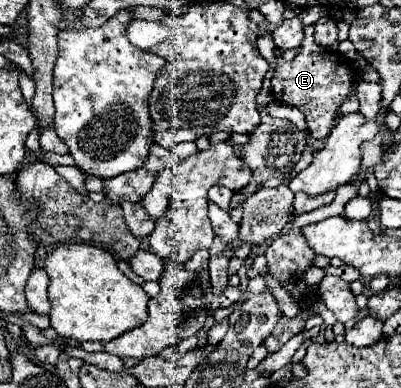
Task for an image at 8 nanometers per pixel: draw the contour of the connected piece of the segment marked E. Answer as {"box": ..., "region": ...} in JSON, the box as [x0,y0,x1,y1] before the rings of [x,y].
{"box":[272,26,356,140],"region":[[[304,26],[304,40],[300,46],[300,54],[292,62],[286,62],[282,56],[278,58],[278,72],[274,74],[272,80],[272,94],[276,102],[296,106],[306,118],[310,136],[324,140],[332,130],[332,120],[336,110],[350,92],[352,80],[356,76],[356,68],[350,60],[346,60],[338,52],[330,54],[326,50],[320,50],[312,34],[314,34],[314,26]]]}

